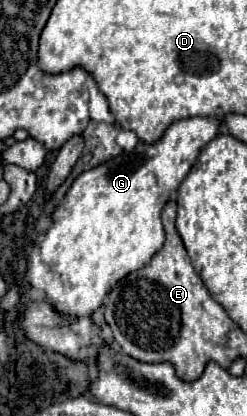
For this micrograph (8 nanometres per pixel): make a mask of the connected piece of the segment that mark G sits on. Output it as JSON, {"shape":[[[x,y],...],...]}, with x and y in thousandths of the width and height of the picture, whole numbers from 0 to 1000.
{"shape":[[[741,284],[692,298],[652,337],[619,346],[555,346],[547,361],[498,365],[490,375],[320,418],[287,442],[263,486],[215,510],[206,548],[109,596],[109,615],[126,625],[109,663],[126,688],[174,697],[239,750],[287,760],[352,760],[385,750],[466,678],[482,678],[530,649],[595,639],[611,620],[652,601],[668,582],[652,505],[684,486],[692,452],[717,452],[741,438],[814,356],[895,322],[895,303],[903,293],[879,284]]]}

